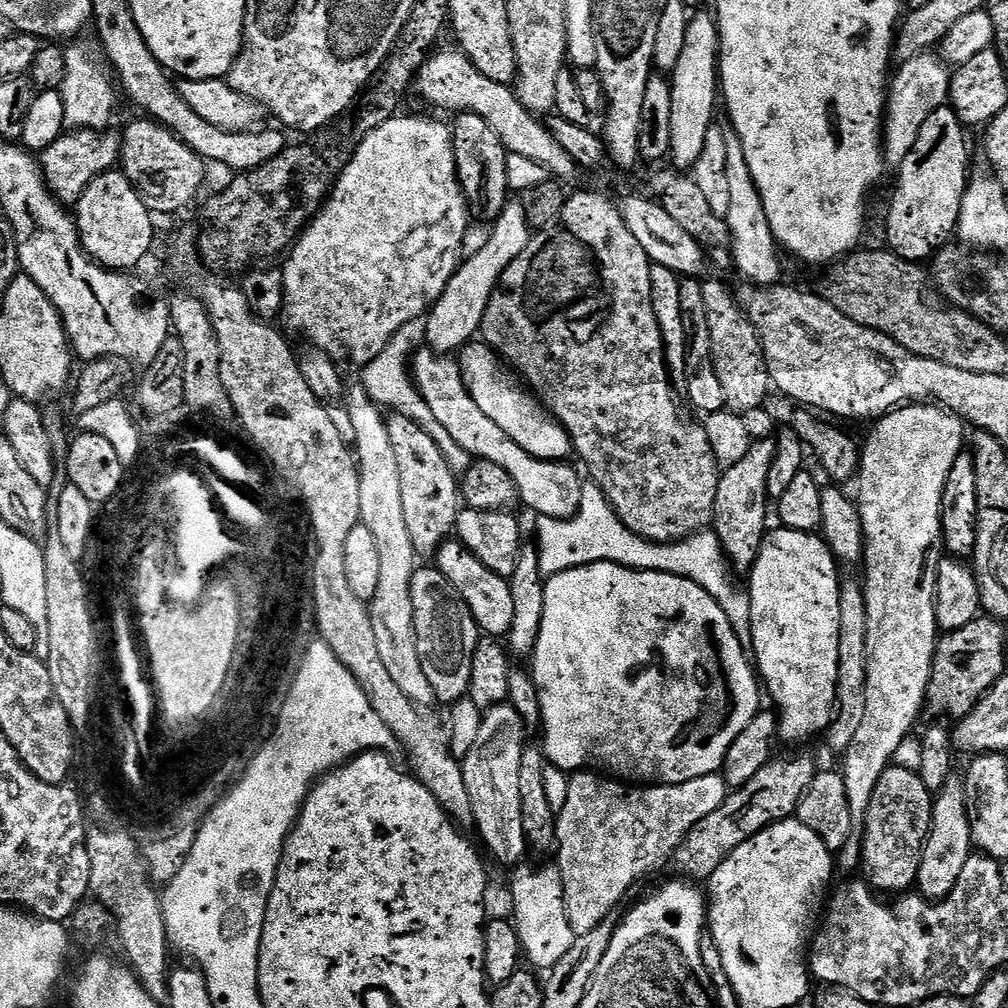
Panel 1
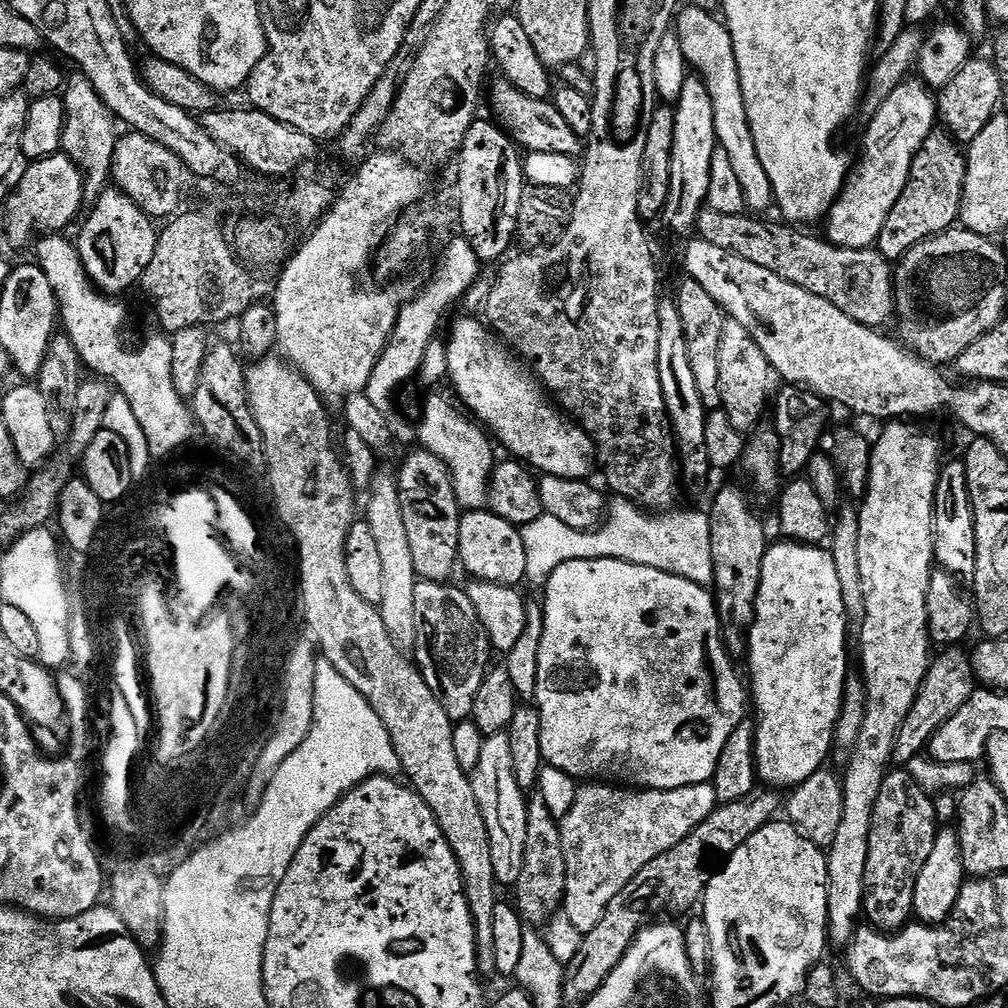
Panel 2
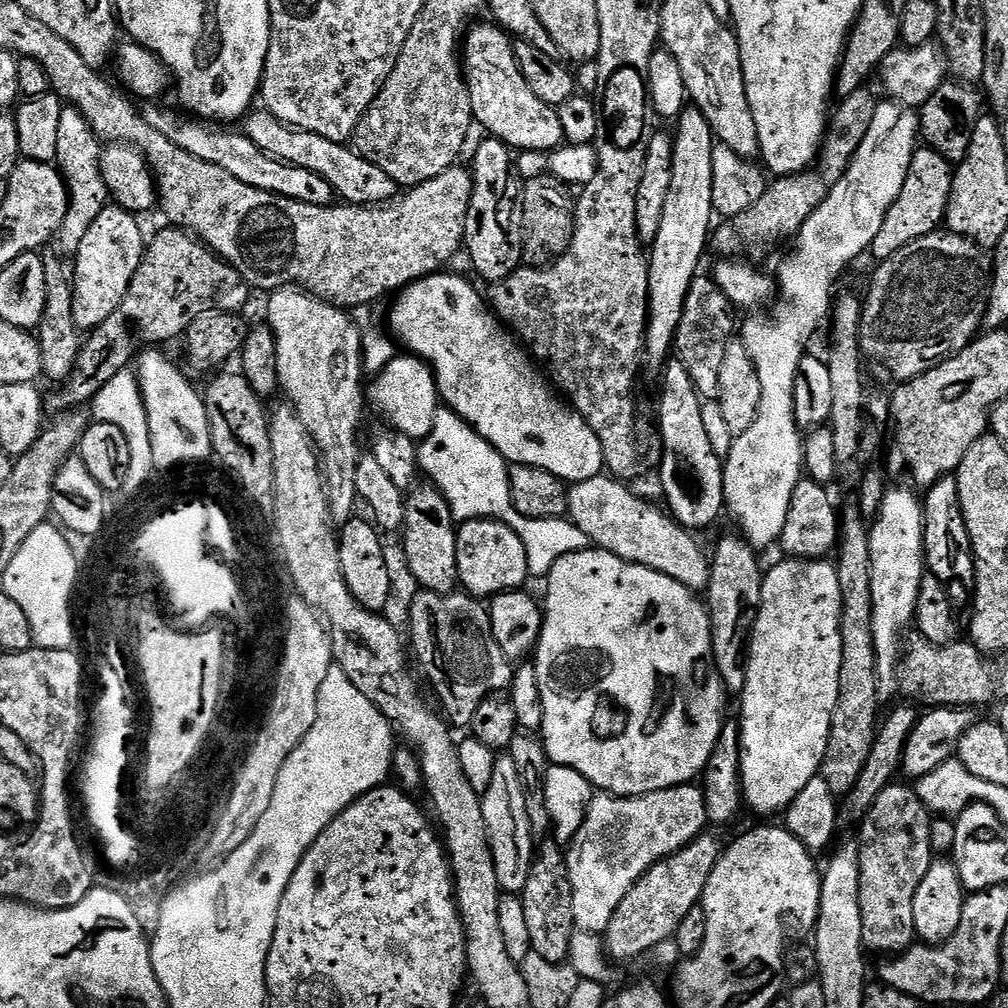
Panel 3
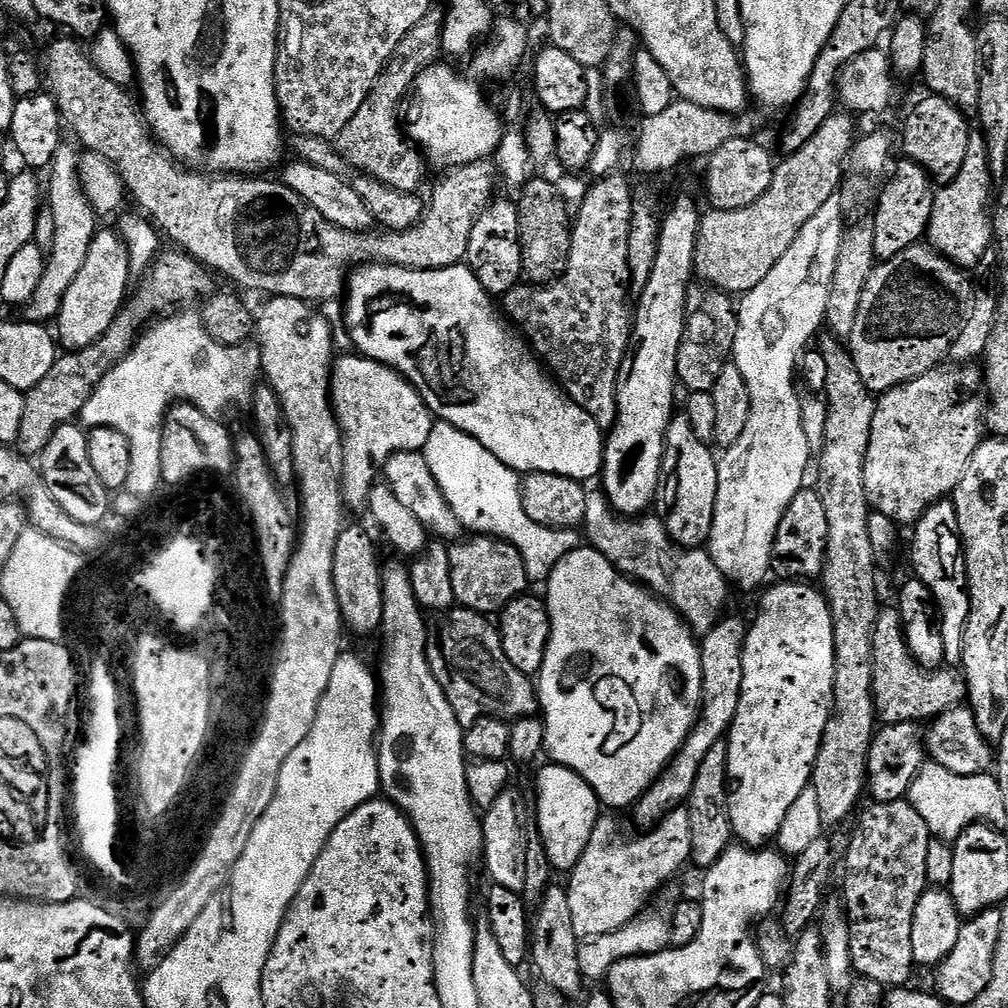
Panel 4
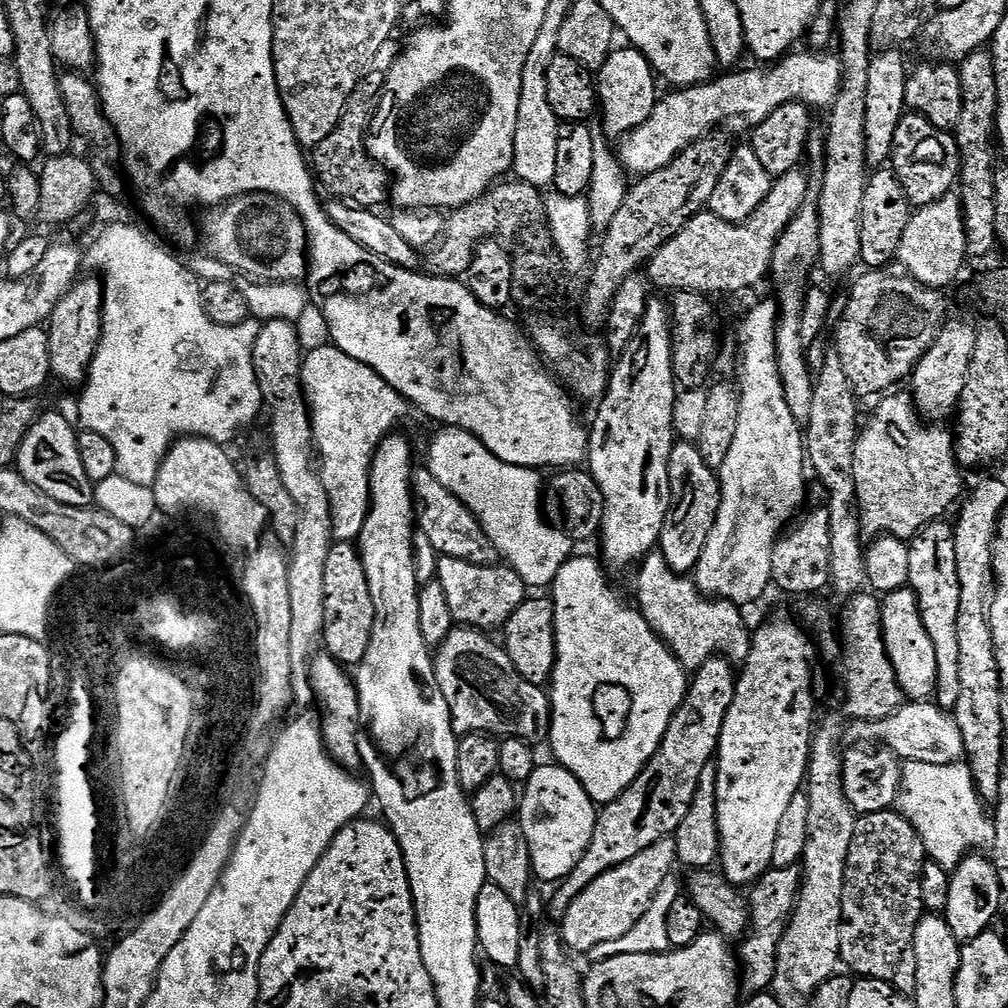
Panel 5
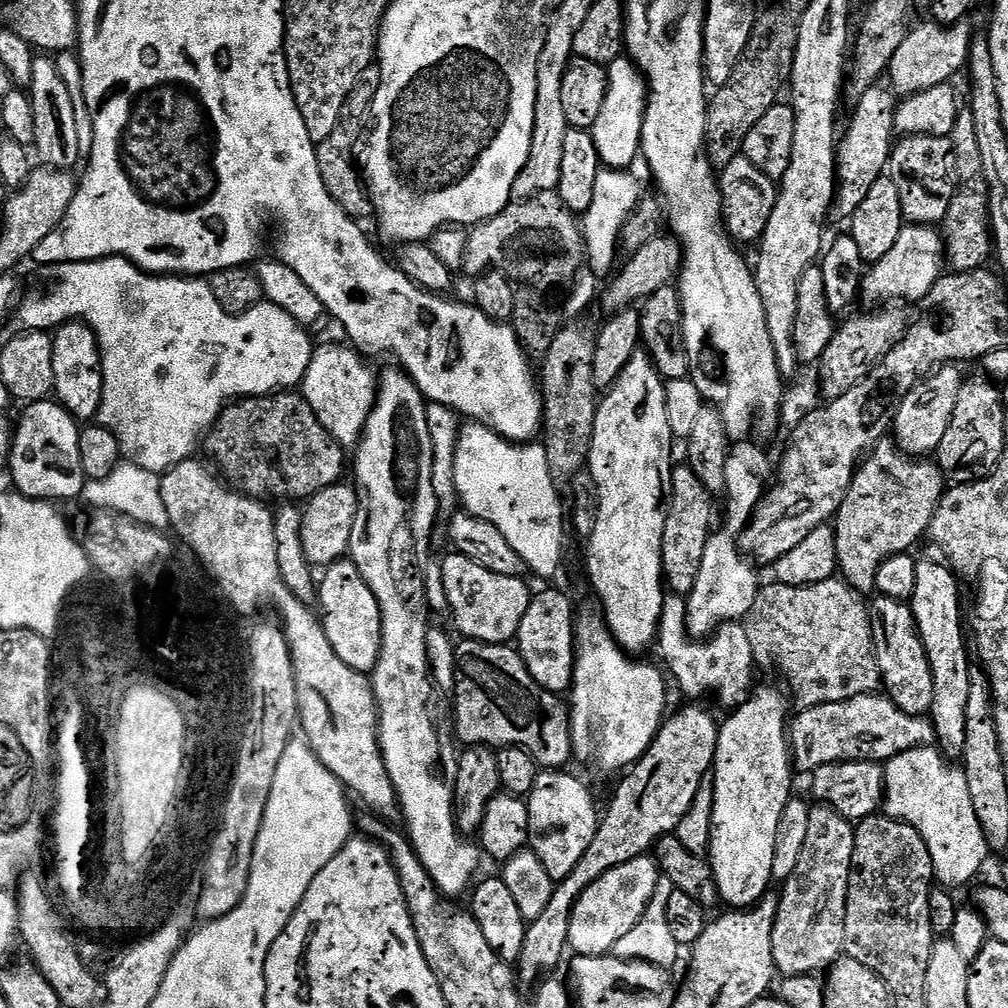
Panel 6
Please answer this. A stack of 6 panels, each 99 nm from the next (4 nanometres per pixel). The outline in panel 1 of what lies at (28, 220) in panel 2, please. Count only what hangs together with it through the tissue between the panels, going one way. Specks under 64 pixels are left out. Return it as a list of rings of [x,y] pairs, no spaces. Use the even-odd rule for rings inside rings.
[[[82,129],[69,131],[60,136],[49,148],[39,153],[39,164],[44,169],[48,187],[55,193],[57,200],[65,206],[75,206],[80,203],[82,194],[94,182],[96,176],[111,172],[117,167],[120,159],[122,136],[119,131],[96,131]]]

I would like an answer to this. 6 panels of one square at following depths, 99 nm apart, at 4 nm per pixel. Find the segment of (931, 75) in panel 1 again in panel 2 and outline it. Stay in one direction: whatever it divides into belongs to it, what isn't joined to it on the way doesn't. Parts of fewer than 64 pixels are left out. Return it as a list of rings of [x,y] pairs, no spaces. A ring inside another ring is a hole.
[[[909,78],[898,85],[894,94],[882,102],[878,114],[874,114],[867,121],[868,144],[860,152],[860,161],[851,165],[844,188],[840,191],[839,198],[832,203],[826,217],[828,224],[827,239],[838,247],[844,248],[872,248],[879,241],[882,226],[886,226],[886,218],[890,218],[890,210],[898,202],[902,190],[912,173],[912,165],[916,156],[925,151],[924,143],[932,132],[932,127],[937,127],[938,113],[936,111],[936,96],[930,91],[927,84],[919,78]]]

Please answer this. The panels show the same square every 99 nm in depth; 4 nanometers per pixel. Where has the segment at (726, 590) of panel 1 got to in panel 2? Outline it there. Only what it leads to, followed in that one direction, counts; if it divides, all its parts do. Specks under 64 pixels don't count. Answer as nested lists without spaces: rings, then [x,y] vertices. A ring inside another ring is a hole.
[[[624,502],[621,505],[617,516],[609,515],[606,523],[595,530],[571,528],[566,526],[566,522],[547,514],[537,515],[527,521],[522,528],[528,555],[527,583],[547,585],[554,570],[558,570],[558,566],[566,562],[628,560],[632,564],[650,566],[654,570],[681,576],[695,584],[712,584],[712,521],[707,511],[688,512],[685,516],[668,516],[665,520],[651,520],[650,517],[643,516],[648,514],[641,511],[635,503]]]

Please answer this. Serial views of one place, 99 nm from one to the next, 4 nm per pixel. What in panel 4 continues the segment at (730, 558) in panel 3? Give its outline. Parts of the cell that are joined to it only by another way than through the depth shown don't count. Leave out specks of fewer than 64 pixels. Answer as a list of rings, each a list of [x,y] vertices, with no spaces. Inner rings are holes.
[[[728,614],[710,631],[703,633],[699,641],[700,661],[702,662],[702,698],[704,699],[704,703],[700,706],[700,719],[696,721],[692,733],[688,735],[686,742],[676,753],[675,760],[661,772],[659,780],[655,780],[643,796],[636,801],[634,813],[636,812],[636,820],[641,824],[641,829],[655,828],[661,820],[665,820],[671,812],[677,811],[687,801],[690,790],[694,790],[694,778],[698,778],[698,766],[702,758],[706,758],[709,750],[727,737],[728,729],[732,727],[734,718],[738,714],[738,698],[742,694],[742,658],[744,657],[744,637],[747,636],[748,629],[747,623],[743,624],[738,617]]]

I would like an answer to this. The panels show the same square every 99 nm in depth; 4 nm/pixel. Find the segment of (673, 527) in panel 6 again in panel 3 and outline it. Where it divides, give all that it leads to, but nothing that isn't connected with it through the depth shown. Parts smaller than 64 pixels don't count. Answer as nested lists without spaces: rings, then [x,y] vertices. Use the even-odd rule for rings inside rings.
[[[669,359],[664,366],[664,389],[660,392],[660,436],[664,439],[664,461],[660,464],[660,484],[664,487],[664,500],[668,503],[667,511],[671,519],[681,528],[685,530],[708,528],[719,518],[720,512],[722,516],[725,511],[724,466],[722,460],[711,449],[710,438],[707,437],[704,426],[706,411],[700,405],[702,396],[697,392],[696,384],[679,359]]]

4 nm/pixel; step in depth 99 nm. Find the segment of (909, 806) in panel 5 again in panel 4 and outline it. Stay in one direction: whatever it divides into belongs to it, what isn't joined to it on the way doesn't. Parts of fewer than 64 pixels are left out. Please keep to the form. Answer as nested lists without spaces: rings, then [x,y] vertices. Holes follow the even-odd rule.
[[[933,762],[925,763],[920,769],[906,798],[922,815],[929,832],[939,839],[948,839],[948,842],[954,842],[972,823],[988,821],[996,824],[1004,816],[1004,796],[993,775],[958,775]]]

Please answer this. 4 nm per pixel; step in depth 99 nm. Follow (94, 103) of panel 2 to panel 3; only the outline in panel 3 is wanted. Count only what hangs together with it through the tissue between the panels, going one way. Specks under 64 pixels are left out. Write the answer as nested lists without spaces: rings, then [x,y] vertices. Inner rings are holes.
[[[66,106],[60,111],[55,150],[56,158],[54,162],[59,168],[68,192],[66,216],[57,232],[56,242],[63,255],[72,256],[75,255],[78,246],[81,245],[82,239],[86,236],[86,231],[94,222],[94,218],[101,213],[109,199],[108,187],[105,186],[105,180],[102,178],[100,170],[102,146],[99,137],[89,127],[84,116],[75,108]]]

